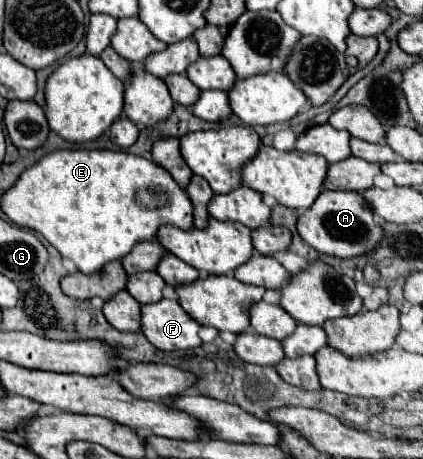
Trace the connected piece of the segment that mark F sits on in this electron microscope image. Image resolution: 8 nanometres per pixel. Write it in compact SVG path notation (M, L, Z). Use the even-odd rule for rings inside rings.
M177 300L141 306L141 332L159 350L189 350L201 344L197 324Z

